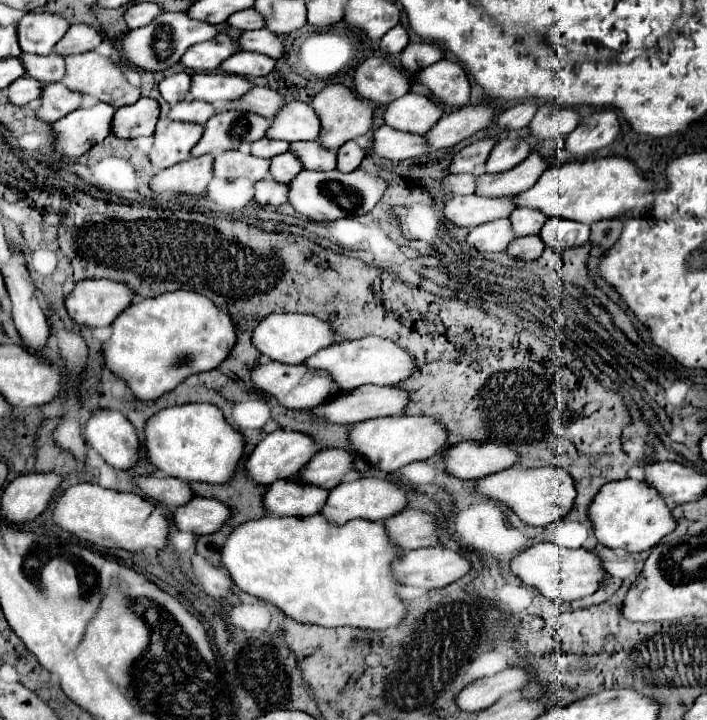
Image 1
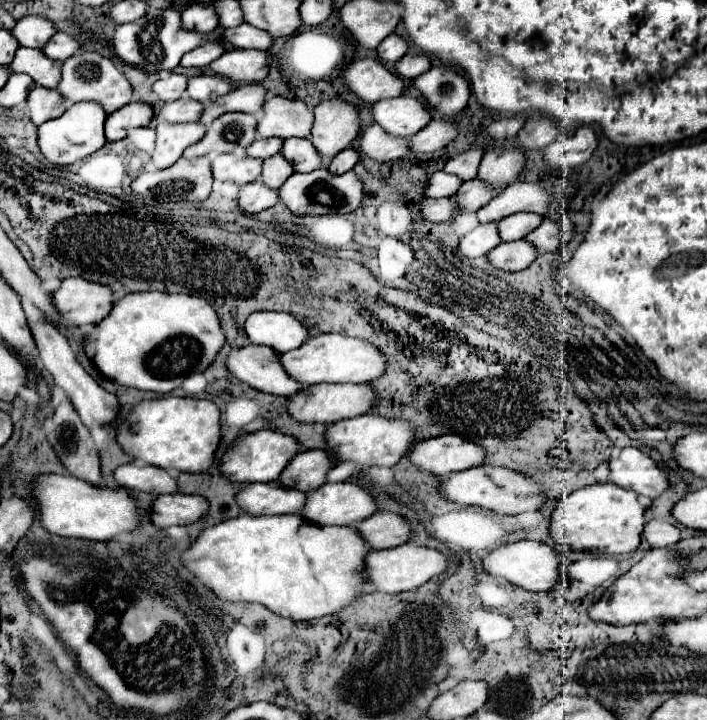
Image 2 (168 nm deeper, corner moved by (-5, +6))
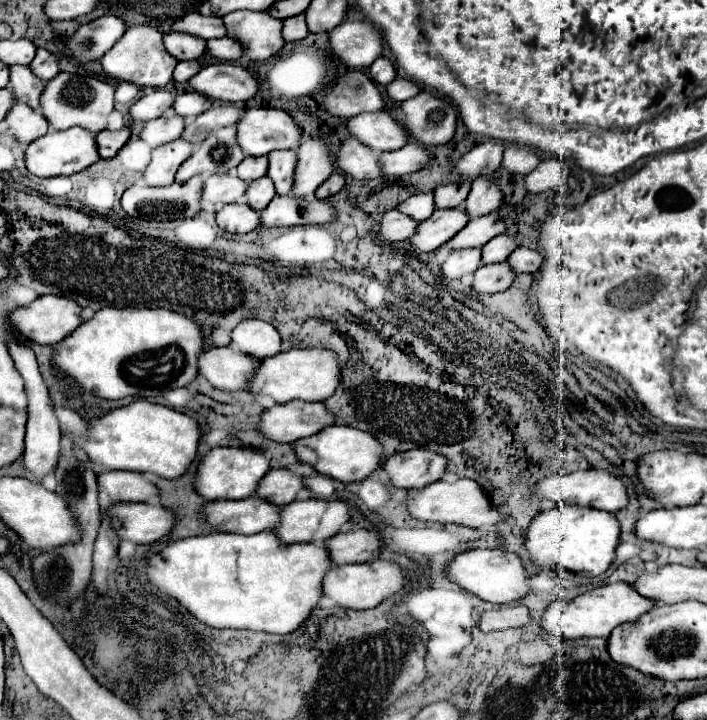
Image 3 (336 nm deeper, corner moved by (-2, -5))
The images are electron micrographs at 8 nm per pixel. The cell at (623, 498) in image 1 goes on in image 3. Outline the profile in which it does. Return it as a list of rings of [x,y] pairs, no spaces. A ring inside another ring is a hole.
[[[554,506],[540,512],[526,532],[526,550],[534,562],[546,568],[562,568],[584,578],[604,574],[620,544],[620,522],[616,514],[584,506]]]

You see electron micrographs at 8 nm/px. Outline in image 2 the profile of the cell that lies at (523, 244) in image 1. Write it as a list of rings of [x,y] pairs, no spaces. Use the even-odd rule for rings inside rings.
[[[525,239],[519,241],[511,241],[511,243],[501,243],[497,245],[489,255],[489,263],[499,269],[499,271],[521,271],[525,267],[529,267],[535,259],[537,259],[539,251],[529,245]]]

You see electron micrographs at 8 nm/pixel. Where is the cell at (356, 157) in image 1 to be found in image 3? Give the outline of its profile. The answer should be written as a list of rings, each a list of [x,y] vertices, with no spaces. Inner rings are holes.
[[[334,172],[318,190],[316,190],[316,196],[324,196],[324,198],[328,198],[328,196],[334,196],[334,194],[338,194],[340,190],[344,188],[344,174],[340,174],[340,172]]]

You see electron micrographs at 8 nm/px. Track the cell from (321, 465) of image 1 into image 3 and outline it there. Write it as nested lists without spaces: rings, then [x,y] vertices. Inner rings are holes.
[[[276,468],[270,470],[264,478],[262,484],[258,486],[258,496],[262,496],[264,500],[270,500],[272,504],[278,506],[286,506],[294,500],[298,500],[298,494],[306,488],[304,484],[304,476],[286,468]]]

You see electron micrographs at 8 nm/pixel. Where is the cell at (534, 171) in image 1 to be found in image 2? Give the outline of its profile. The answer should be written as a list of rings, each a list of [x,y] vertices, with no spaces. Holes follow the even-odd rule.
[[[479,179],[465,181],[465,183],[461,185],[461,189],[457,189],[457,193],[453,195],[457,213],[477,211],[477,209],[481,209],[485,203],[489,203],[489,199],[495,197],[497,193],[499,193],[497,189],[491,189],[489,185],[485,185],[485,183],[479,181]]]

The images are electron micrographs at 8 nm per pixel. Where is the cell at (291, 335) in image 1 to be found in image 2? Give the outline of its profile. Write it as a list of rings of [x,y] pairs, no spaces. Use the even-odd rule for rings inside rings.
[[[261,311],[253,313],[245,321],[245,333],[253,345],[267,345],[275,353],[287,353],[301,347],[309,329],[289,313]]]

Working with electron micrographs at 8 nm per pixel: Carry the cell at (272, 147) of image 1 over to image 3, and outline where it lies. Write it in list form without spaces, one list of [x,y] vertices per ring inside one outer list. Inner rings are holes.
[[[246,156],[238,164],[238,176],[246,182],[252,182],[260,176],[266,176],[266,168],[268,168],[268,156]]]

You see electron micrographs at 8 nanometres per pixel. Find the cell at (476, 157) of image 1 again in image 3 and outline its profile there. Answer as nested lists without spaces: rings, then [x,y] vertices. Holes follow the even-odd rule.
[[[466,180],[440,184],[440,186],[436,186],[436,190],[434,190],[436,208],[454,208],[454,206],[462,206],[462,202],[466,200],[468,192],[470,192],[470,182],[466,182]]]

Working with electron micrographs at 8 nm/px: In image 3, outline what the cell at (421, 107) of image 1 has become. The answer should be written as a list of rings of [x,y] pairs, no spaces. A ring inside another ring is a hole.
[[[386,110],[364,112],[348,120],[348,130],[352,136],[362,140],[376,152],[398,150],[408,142],[408,130],[396,122]]]

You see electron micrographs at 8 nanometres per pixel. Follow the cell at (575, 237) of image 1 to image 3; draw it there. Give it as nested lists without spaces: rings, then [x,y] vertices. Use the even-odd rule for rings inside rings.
[[[520,246],[518,250],[514,250],[508,256],[508,264],[516,270],[516,272],[538,272],[542,266],[542,256],[538,250],[530,250]]]

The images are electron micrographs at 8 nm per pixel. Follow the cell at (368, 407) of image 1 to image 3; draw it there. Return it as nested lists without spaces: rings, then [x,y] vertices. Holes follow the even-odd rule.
[[[290,400],[266,410],[260,422],[260,430],[270,440],[292,444],[300,438],[318,434],[322,428],[328,428],[334,422],[336,418],[324,402]]]

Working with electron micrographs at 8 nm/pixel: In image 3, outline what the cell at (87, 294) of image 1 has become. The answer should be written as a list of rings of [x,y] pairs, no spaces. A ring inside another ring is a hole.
[[[40,296],[30,306],[18,308],[16,312],[12,312],[10,324],[24,338],[34,340],[38,344],[54,346],[54,344],[62,342],[66,336],[70,336],[70,332],[74,332],[74,328],[78,328],[82,324],[82,306],[64,296]]]

